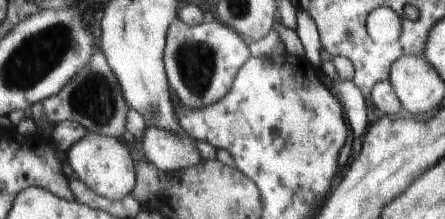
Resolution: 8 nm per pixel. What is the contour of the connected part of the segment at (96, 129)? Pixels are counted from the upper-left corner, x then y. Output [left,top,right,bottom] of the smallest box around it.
[35,46,129,137]

